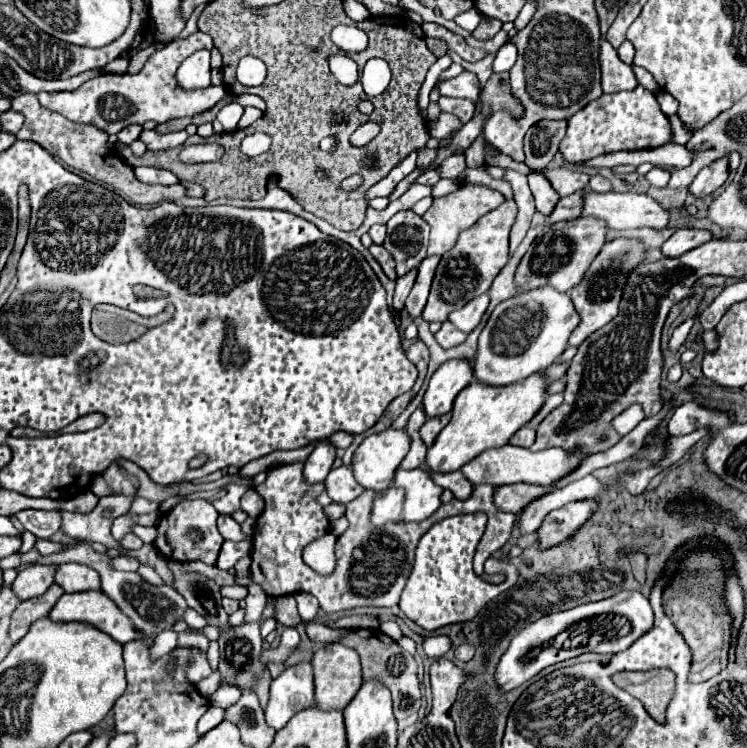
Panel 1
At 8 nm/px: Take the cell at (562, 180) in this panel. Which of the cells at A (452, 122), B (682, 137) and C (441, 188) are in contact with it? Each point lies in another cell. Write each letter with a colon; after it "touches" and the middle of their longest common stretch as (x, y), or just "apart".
A: apart
B: apart
C: apart

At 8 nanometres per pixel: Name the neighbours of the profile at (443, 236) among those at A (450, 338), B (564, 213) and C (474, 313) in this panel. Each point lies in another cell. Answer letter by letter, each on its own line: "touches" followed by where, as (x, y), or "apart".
A: apart
B: apart
C: apart

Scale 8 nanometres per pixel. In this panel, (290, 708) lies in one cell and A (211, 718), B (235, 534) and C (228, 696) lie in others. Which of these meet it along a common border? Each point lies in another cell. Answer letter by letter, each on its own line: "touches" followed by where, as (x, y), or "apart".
A: apart
B: apart
C: apart

